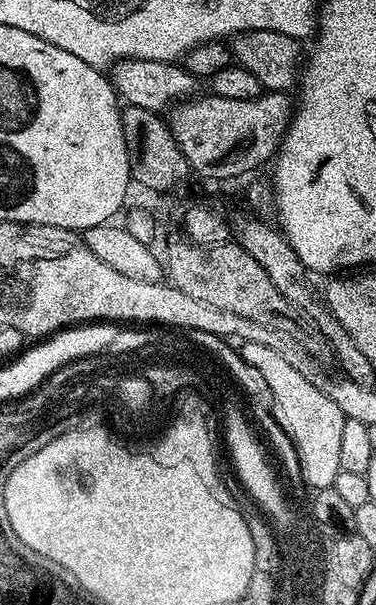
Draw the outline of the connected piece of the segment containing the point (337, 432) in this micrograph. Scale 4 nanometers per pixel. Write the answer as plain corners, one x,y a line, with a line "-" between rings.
242,343
242,359
262,378
266,391
270,394
268,414
276,425
291,439
295,449
294,459
298,463
301,482
310,489
333,487
336,473
340,471
340,441
344,434
344,413
325,395
308,377
296,373
276,349
268,349
268,345

